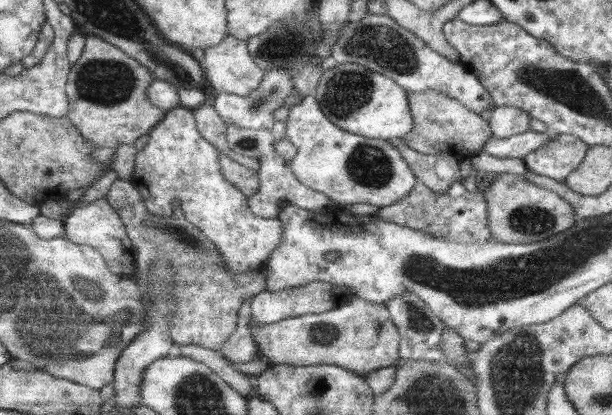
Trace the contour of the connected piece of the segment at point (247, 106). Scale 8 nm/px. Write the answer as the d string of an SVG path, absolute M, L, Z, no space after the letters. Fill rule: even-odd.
M279 67L267 71L259 83L259 88L251 91L249 96L237 96L237 94L221 93L217 98L216 109L223 123L235 123L237 127L271 130L275 124L273 113L283 107L285 99L293 92L292 72L289 69Z

